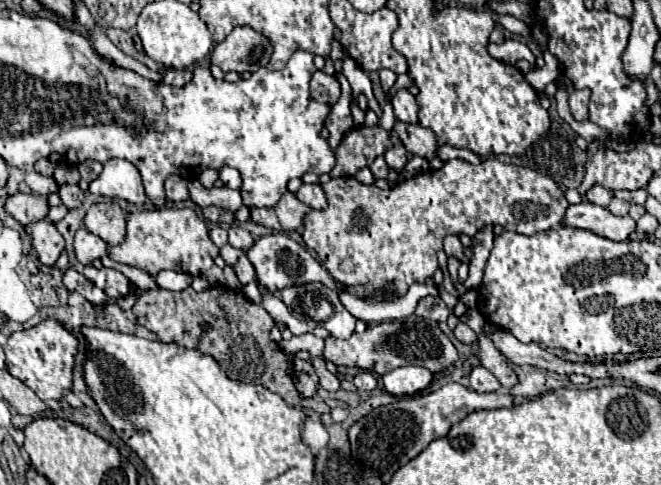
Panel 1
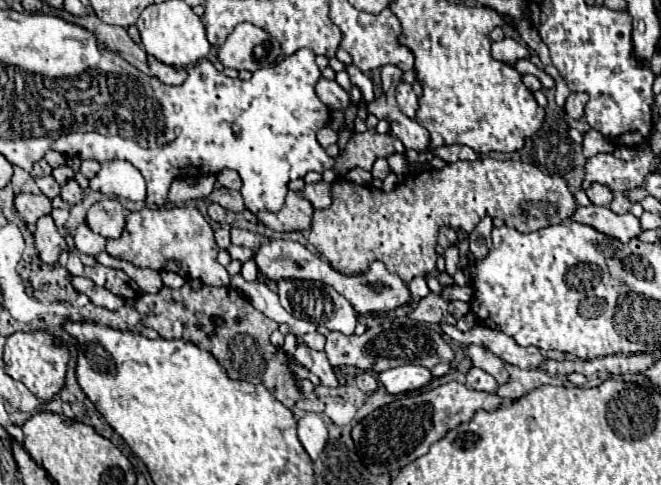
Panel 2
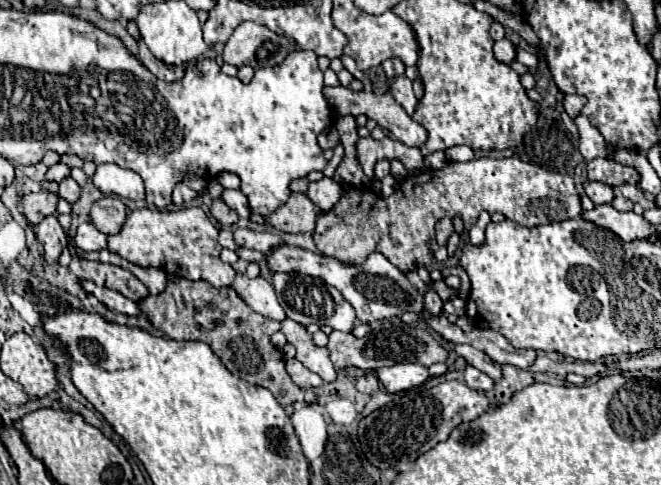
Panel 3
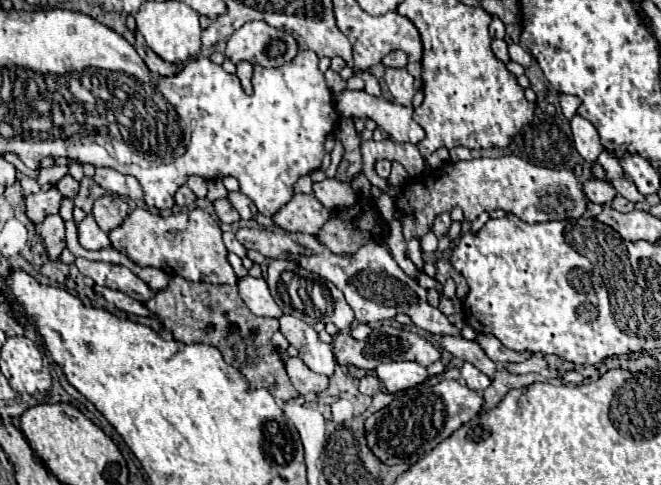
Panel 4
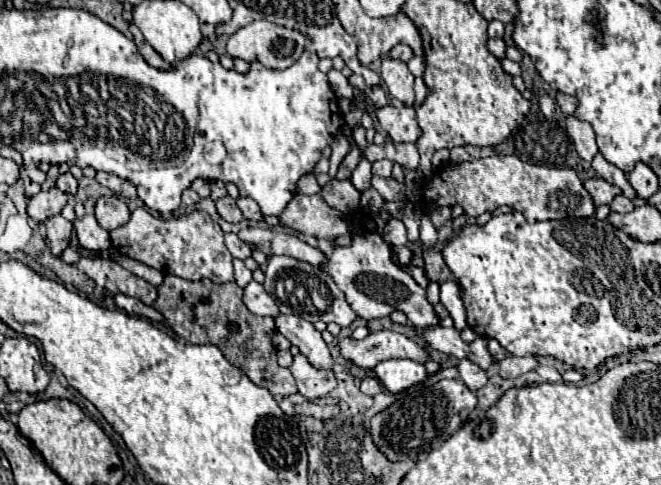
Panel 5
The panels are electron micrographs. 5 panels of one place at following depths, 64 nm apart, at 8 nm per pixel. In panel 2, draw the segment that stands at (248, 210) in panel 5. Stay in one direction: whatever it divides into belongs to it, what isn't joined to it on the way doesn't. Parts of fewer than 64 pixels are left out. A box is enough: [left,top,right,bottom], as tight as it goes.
[208,188,246,214]

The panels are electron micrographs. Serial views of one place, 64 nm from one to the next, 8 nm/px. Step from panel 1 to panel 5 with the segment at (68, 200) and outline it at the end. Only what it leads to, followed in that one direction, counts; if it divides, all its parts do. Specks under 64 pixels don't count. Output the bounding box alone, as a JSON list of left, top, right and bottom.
[56,172,78,194]

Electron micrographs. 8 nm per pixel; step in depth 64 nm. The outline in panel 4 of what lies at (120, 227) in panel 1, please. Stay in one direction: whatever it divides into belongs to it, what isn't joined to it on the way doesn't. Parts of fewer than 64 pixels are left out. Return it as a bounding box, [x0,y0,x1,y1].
[92,196,130,232]

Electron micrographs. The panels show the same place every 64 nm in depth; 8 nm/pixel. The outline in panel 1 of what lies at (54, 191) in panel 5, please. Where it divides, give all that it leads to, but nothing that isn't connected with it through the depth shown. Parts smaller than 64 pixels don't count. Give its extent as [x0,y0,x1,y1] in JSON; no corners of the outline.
[6,194,48,226]

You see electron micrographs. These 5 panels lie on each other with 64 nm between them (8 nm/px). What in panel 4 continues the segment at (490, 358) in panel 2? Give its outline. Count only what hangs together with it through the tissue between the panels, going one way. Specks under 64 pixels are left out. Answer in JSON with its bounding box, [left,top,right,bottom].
[438,334,496,378]

